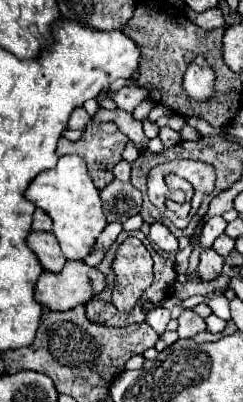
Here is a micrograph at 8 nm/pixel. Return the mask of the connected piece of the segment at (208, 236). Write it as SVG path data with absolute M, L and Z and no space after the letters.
M216 216L216 218L208 218L206 224L204 224L204 230L202 230L202 236L200 236L200 242L198 242L198 248L192 250L190 254L190 266L188 266L188 278L196 278L196 264L198 264L198 258L200 254L210 248L214 244L214 240L224 234L224 228L226 228L226 222Z

